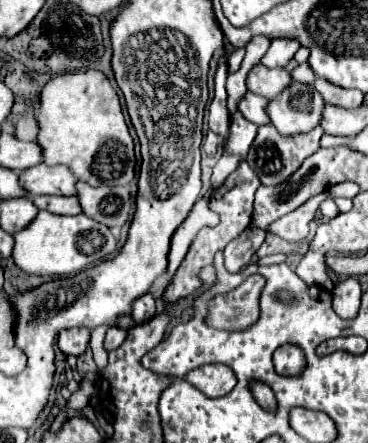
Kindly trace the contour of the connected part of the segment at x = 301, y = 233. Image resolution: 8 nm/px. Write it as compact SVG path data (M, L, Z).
M326 190L324 194L316 194L316 198L308 200L304 206L300 206L298 210L294 210L292 214L286 214L284 218L276 220L270 226L270 232L278 234L280 238L288 240L288 242L306 242L308 236L308 222L312 222L320 202L328 200L330 192Z

